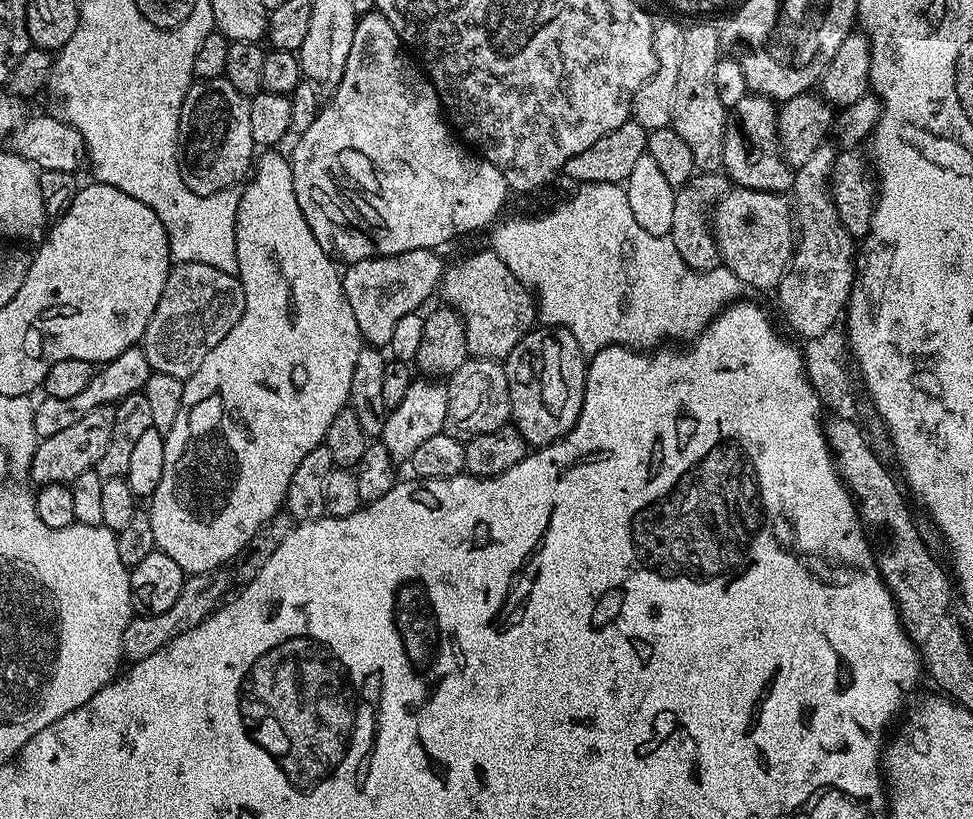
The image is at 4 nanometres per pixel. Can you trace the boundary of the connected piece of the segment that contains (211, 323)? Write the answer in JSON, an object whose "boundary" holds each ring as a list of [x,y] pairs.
{"boundary":[[[202,262],[173,263],[166,278],[166,286],[162,286],[162,298],[158,298],[158,306],[154,306],[154,314],[150,314],[150,322],[144,331],[142,347],[146,354],[146,362],[153,372],[170,374],[179,380],[189,380],[202,366],[208,352],[234,330],[234,326],[244,313],[244,291],[236,276],[226,274],[222,270],[214,270],[214,266],[206,266]]]}

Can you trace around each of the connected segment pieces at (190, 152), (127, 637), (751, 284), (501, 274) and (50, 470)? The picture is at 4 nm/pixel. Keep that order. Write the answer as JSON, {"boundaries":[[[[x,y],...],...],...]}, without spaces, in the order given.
{"boundaries":[[[[223,76],[213,80],[196,80],[182,102],[176,143],[180,173],[194,194],[209,196],[237,187],[249,175],[252,151],[257,147],[250,134],[249,97],[234,90],[234,86],[230,86]]],[[[224,570],[189,575],[182,586],[182,594],[178,594],[170,610],[162,610],[162,614],[157,616],[133,615],[126,626],[126,634],[122,634],[124,660],[135,662],[142,658],[150,658],[154,650],[162,650],[162,646],[178,638],[178,634],[186,634],[186,630],[194,630],[194,626],[201,624],[207,616],[212,615],[220,607],[222,601],[229,595],[227,592],[228,576]]],[[[732,186],[716,201],[710,223],[723,267],[729,268],[749,289],[775,289],[794,251],[794,208],[789,197]]],[[[491,250],[476,252],[457,264],[449,263],[438,292],[444,295],[443,303],[464,323],[468,355],[477,360],[503,361],[538,320],[533,293],[506,270],[506,262]]],[[[103,404],[90,410],[90,414],[86,414],[86,418],[78,418],[78,422],[73,422],[67,430],[61,430],[59,434],[40,440],[37,443],[30,469],[33,485],[71,485],[72,481],[78,478],[83,471],[95,469],[98,458],[102,458],[102,454],[110,442],[110,433],[114,431],[115,413],[113,405]]]]}

